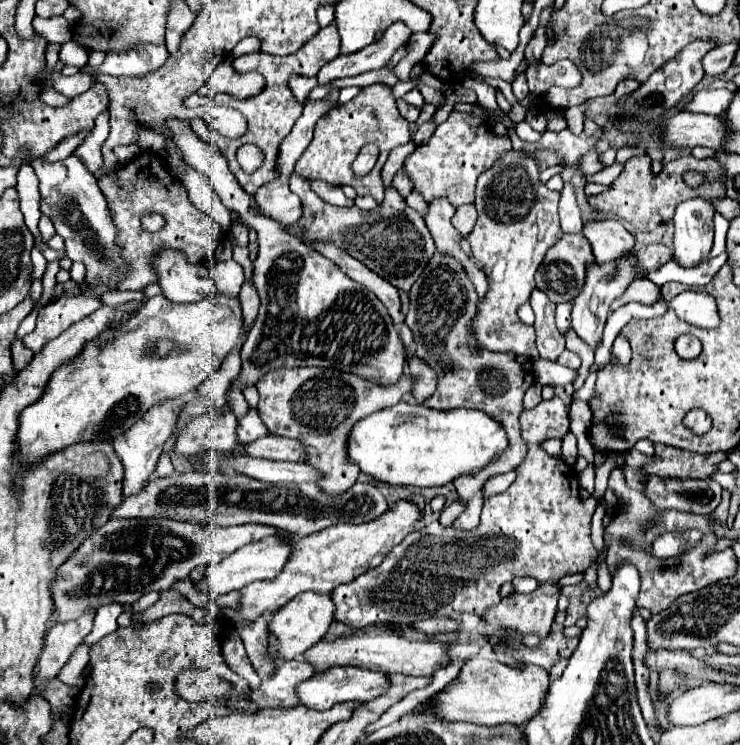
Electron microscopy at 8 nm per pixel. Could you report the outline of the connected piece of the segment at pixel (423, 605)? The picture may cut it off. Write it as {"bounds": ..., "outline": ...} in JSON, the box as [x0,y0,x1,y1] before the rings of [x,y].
{"bounds":[331,398,598,628],"outline":[[[561,398],[543,400],[537,408],[525,410],[521,414],[521,436],[527,444],[527,456],[521,462],[521,468],[515,468],[515,482],[507,492],[487,500],[481,512],[481,524],[471,532],[457,532],[451,526],[443,528],[439,522],[427,524],[403,538],[399,546],[395,546],[377,568],[367,570],[357,576],[353,582],[341,584],[331,592],[335,612],[333,618],[351,628],[367,628],[373,624],[413,624],[417,620],[433,618],[433,616],[455,616],[463,612],[483,614],[489,606],[495,606],[495,594],[505,582],[513,578],[531,576],[539,582],[557,582],[559,578],[577,572],[585,573],[591,562],[598,557],[591,539],[591,516],[587,512],[595,512],[597,500],[581,500],[579,496],[579,476],[577,472],[565,464],[561,458],[551,458],[541,444],[547,438],[561,438],[569,432],[567,410]]]}

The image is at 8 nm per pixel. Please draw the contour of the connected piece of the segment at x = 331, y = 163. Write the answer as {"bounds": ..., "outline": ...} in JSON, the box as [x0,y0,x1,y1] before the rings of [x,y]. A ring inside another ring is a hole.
{"bounds":[295,84,411,202],"outline":[[[371,84],[365,86],[361,94],[355,96],[351,102],[329,110],[317,122],[315,136],[307,146],[305,154],[301,154],[301,158],[297,160],[295,172],[307,180],[325,180],[333,186],[353,186],[357,190],[357,196],[373,196],[377,202],[381,202],[385,192],[381,180],[383,164],[387,162],[387,156],[395,146],[407,144],[409,140],[411,134],[407,132],[407,120],[399,114],[391,88],[385,84]],[[369,142],[375,142],[379,146],[379,162],[367,176],[355,176],[351,164],[357,158],[359,150]]]}

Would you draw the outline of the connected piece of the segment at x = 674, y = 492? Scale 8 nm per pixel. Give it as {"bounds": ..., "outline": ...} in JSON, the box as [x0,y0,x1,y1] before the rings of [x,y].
{"bounds":[645,476,721,514],"outline":[[[651,476],[645,480],[645,496],[663,512],[667,508],[675,508],[681,512],[693,514],[711,514],[721,502],[721,486],[715,480],[663,480]]]}

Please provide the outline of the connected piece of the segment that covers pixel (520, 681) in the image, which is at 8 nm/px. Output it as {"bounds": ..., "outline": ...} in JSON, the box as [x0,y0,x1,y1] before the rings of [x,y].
{"bounds":[411,654,549,726],"outline":[[[477,654],[465,660],[459,676],[451,684],[447,684],[427,702],[413,708],[411,714],[433,712],[437,714],[437,718],[447,722],[473,722],[483,726],[497,726],[497,724],[523,726],[541,710],[547,690],[549,690],[549,674],[541,666],[525,666],[523,670],[515,670],[499,664],[493,658]]]}

